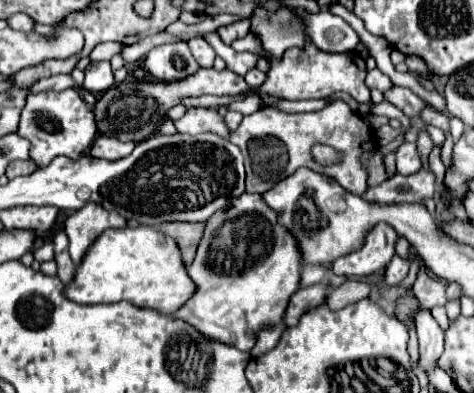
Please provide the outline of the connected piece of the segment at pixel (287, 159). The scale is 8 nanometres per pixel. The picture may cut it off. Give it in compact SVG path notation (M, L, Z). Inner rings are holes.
M334 100L330 106L326 106L320 112L304 112L304 114L284 114L276 108L262 106L254 114L244 116L238 130L230 134L230 142L236 144L244 156L246 192L256 192L256 194L268 192L276 182L288 178L298 168L310 168L318 174L330 176L352 194L364 194L368 188L366 186L368 176L358 156L378 146L374 130L344 100ZM318 142L340 150L344 154L342 162L334 166L318 164L310 154L312 146Z

